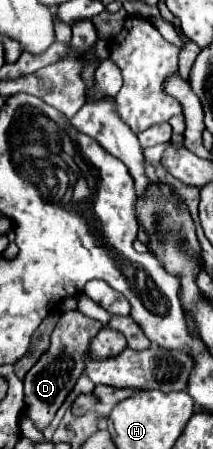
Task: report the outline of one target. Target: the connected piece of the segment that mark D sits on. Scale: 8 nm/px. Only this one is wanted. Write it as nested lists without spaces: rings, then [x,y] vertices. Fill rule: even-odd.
[[[67,311],[61,315],[55,331],[51,333],[51,345],[49,349],[41,355],[41,359],[31,367],[31,371],[25,377],[25,405],[27,405],[27,415],[31,417],[33,425],[43,431],[55,417],[57,409],[63,405],[71,389],[75,387],[77,379],[83,373],[83,351],[89,349],[89,341],[95,333],[99,333],[103,325],[95,319],[85,317],[79,311]]]

